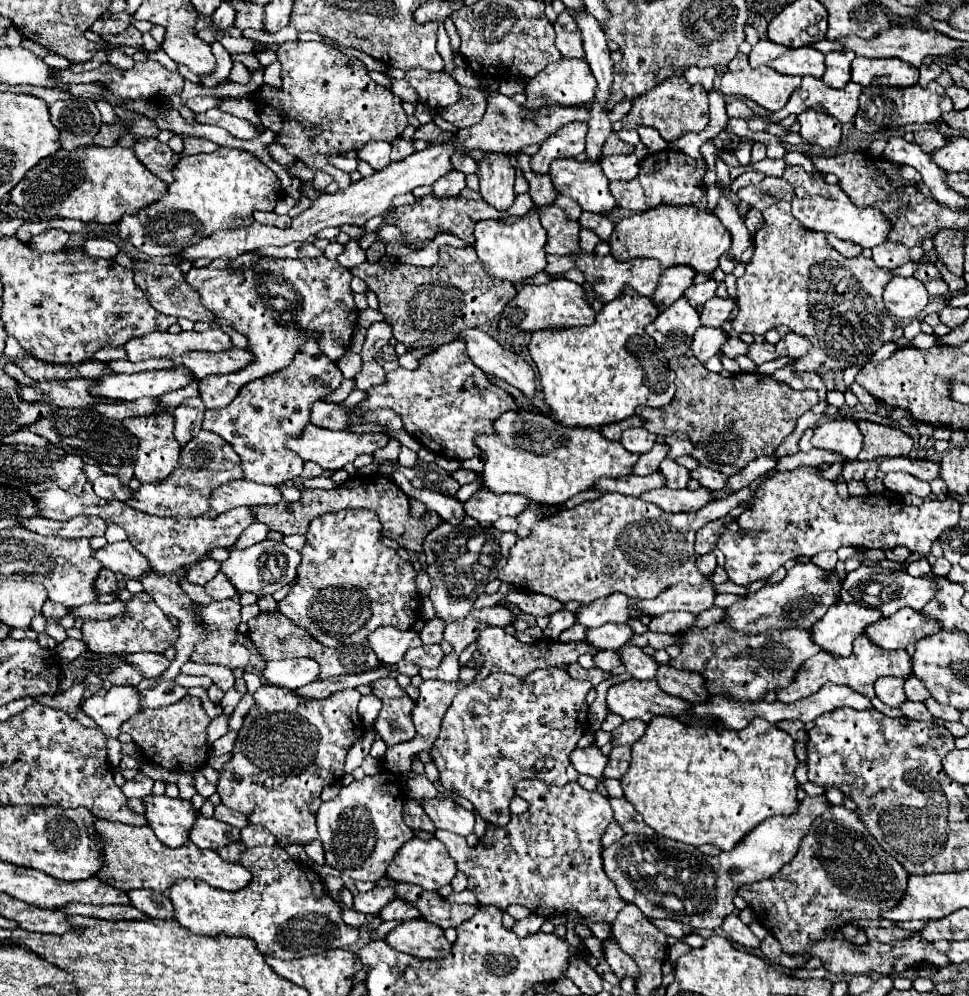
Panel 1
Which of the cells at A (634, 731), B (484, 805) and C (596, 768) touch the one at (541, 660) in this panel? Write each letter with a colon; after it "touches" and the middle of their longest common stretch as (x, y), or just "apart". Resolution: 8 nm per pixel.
A: apart
B: touches (520, 676)
C: apart

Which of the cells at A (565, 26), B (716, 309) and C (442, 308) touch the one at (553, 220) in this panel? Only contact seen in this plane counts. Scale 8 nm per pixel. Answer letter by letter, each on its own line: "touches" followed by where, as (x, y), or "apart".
A: apart
B: apart
C: apart

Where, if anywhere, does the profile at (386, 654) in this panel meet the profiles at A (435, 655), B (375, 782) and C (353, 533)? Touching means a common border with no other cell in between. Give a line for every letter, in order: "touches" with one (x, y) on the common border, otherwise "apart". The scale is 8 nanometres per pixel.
A: touches (411, 648)
B: apart
C: touches (390, 626)

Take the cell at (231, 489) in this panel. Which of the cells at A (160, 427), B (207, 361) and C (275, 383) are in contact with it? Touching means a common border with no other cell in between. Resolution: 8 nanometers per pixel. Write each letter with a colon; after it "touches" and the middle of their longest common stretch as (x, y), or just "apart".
A: apart
B: apart
C: touches (259, 482)

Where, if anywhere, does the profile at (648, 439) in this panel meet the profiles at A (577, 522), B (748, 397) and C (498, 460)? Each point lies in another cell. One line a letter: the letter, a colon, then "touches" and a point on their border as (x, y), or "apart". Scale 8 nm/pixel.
A: apart
B: touches (649, 430)
C: touches (628, 450)

